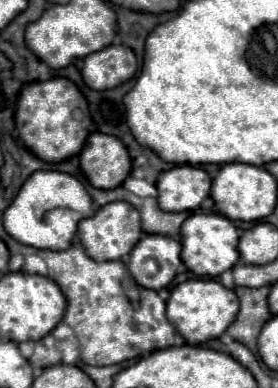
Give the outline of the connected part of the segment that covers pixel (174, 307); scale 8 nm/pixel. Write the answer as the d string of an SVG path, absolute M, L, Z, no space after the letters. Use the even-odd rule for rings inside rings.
M188 279L172 289L170 299L166 301L166 317L186 339L188 345L206 343L220 337L238 315L238 297L232 289L224 287L214 279Z

